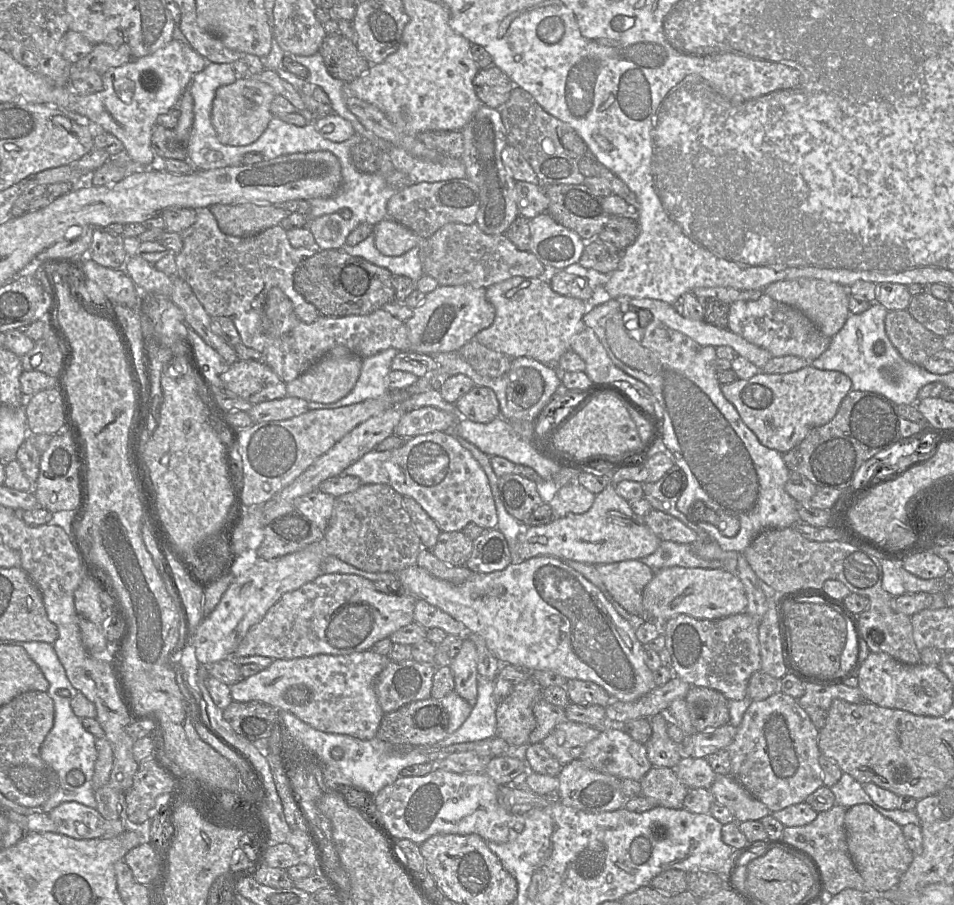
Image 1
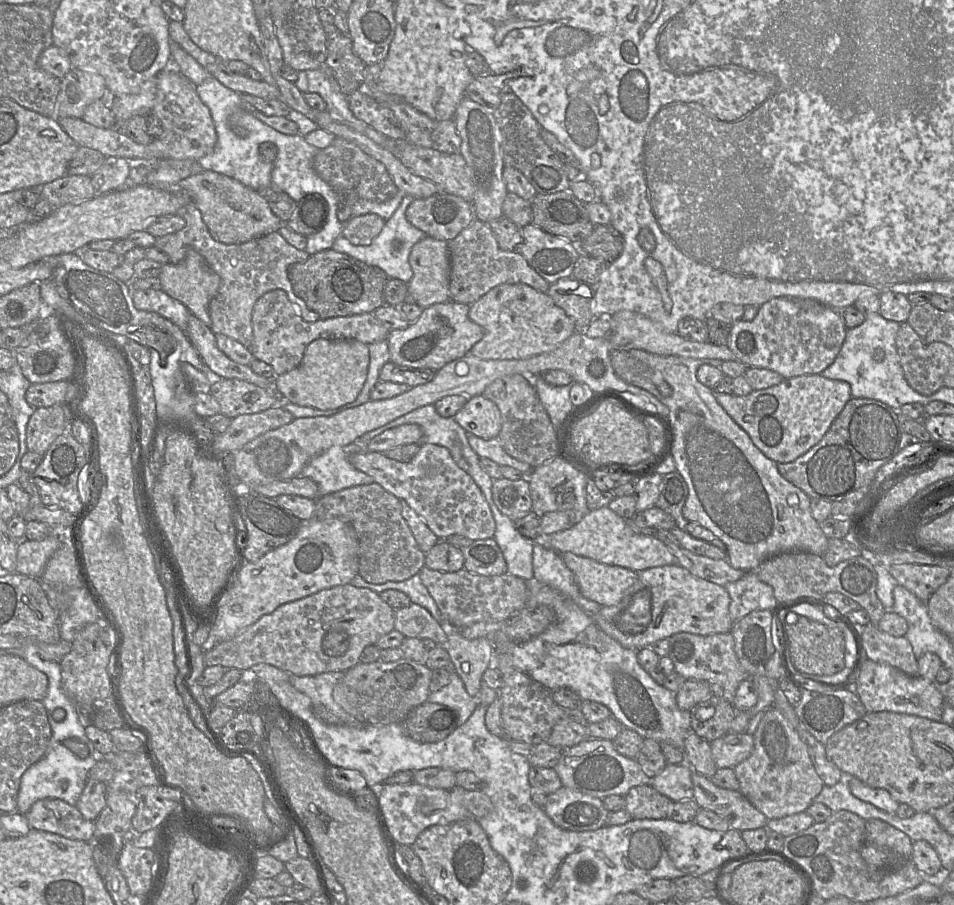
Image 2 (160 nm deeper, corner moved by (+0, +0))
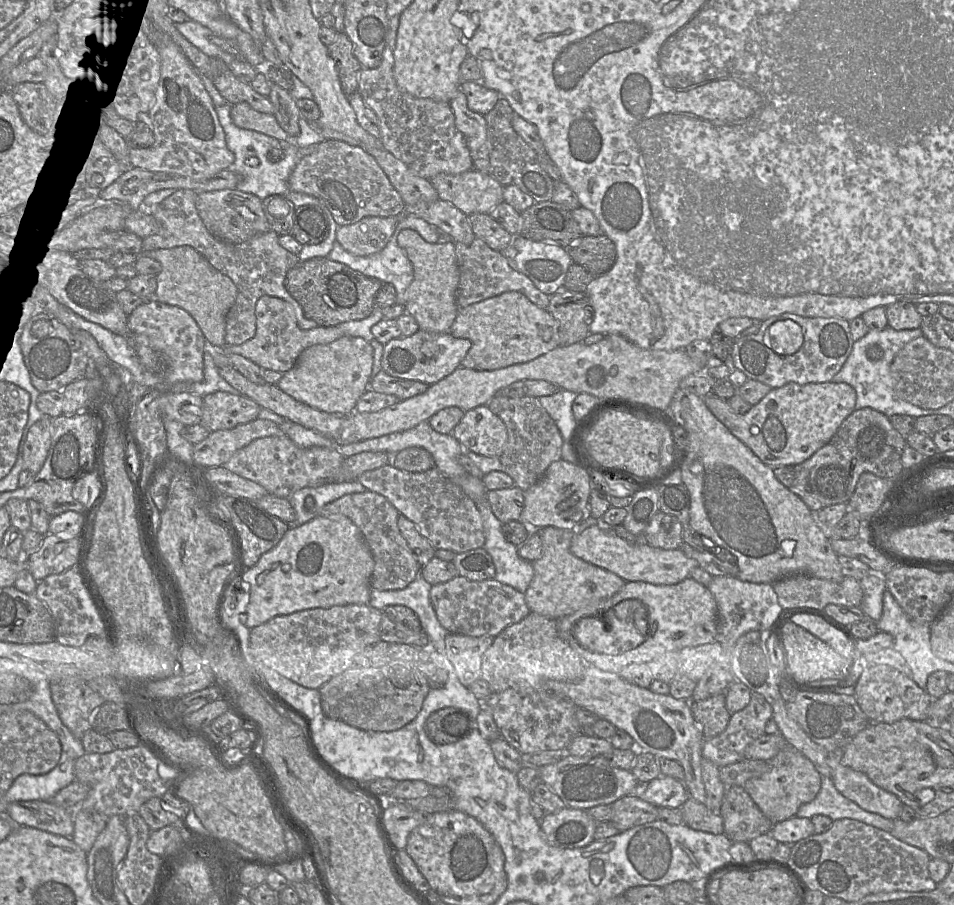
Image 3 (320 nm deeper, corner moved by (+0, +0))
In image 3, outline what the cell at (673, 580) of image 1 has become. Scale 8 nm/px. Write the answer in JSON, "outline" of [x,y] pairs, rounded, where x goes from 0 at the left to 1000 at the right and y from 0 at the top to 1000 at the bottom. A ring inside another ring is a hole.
{"outline":[[[721,638],[716,642],[704,646],[687,646],[673,642],[656,643],[655,646],[639,661],[631,663],[630,665],[619,666],[597,680],[581,685],[584,686],[584,693],[588,705],[596,710],[596,713],[608,724],[612,731],[630,740],[649,745],[651,740],[659,734],[680,733],[687,727],[692,727],[696,722],[701,719],[713,719],[718,715],[729,715],[749,709],[752,701],[752,677],[753,671],[744,652],[737,645]]]}

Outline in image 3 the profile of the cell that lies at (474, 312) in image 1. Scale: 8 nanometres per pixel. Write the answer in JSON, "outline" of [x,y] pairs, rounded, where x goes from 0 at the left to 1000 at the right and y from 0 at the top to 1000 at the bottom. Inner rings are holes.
{"outline":[[[439,364],[432,371],[411,375],[403,381],[399,408],[409,415],[452,427],[483,404],[494,383],[493,376],[477,373],[473,368],[460,369]]]}

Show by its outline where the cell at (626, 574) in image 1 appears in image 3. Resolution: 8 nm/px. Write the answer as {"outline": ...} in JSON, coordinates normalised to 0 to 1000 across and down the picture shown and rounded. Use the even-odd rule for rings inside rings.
{"outline":[[[570,582],[559,587],[564,587],[568,598],[569,608],[567,614],[559,621],[560,635],[555,650],[549,655],[551,667],[556,673],[556,676],[566,678],[577,684],[586,684],[597,680],[619,666],[630,665],[631,663],[639,661],[655,646],[656,642],[648,635],[618,623],[600,612],[597,603],[602,592],[601,587],[583,582]]]}

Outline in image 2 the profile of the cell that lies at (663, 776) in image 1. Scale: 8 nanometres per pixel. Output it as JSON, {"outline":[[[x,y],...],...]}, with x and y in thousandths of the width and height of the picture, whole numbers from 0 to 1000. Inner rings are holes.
{"outline":[[[681,866],[661,871],[655,878],[655,895],[664,905],[701,904],[705,885],[691,876]]]}

